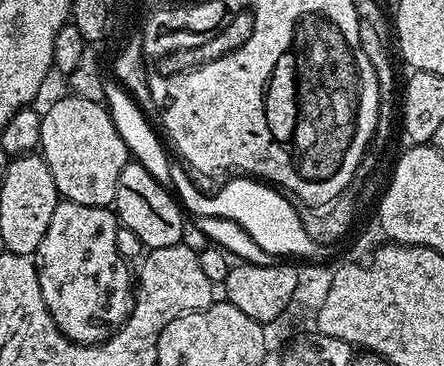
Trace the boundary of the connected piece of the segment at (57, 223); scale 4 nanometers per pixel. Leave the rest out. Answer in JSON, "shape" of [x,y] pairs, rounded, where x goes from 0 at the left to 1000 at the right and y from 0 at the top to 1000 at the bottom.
{"shape":[[[151,549],[128,552],[122,571],[122,593],[113,593],[113,617],[104,623],[104,637],[95,645],[95,669],[86,669],[77,716],[86,746],[86,779],[95,790],[95,822],[104,822],[104,844],[113,866],[131,888],[131,899],[153,926],[164,926],[171,937],[221,937],[243,923],[248,896],[288,869],[293,847],[293,773],[288,784],[288,730],[279,721],[279,708],[270,699],[270,664],[261,656],[261,639],[273,639],[275,620],[266,607],[259,574],[239,566],[214,566],[212,560],[176,560]]]}

